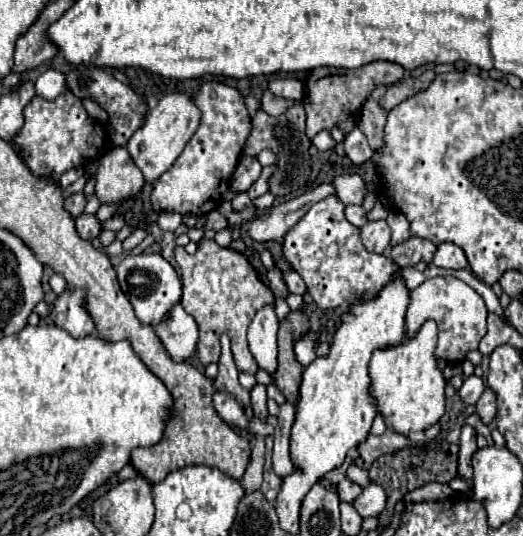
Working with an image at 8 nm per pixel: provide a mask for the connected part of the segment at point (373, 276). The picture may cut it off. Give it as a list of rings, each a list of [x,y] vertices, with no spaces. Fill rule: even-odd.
[[[328,196],[326,200],[320,200],[310,206],[310,210],[298,220],[298,224],[286,232],[284,242],[282,242],[282,254],[290,262],[290,266],[302,276],[306,290],[312,294],[316,306],[322,310],[354,306],[364,300],[370,300],[396,276],[402,276],[404,286],[408,290],[414,290],[430,276],[452,274],[474,288],[484,299],[488,311],[506,322],[504,309],[500,306],[499,299],[492,288],[478,280],[468,268],[444,270],[444,268],[430,264],[426,272],[418,272],[416,268],[402,270],[388,256],[370,254],[360,242],[360,230],[344,218],[344,204],[336,196]]]

